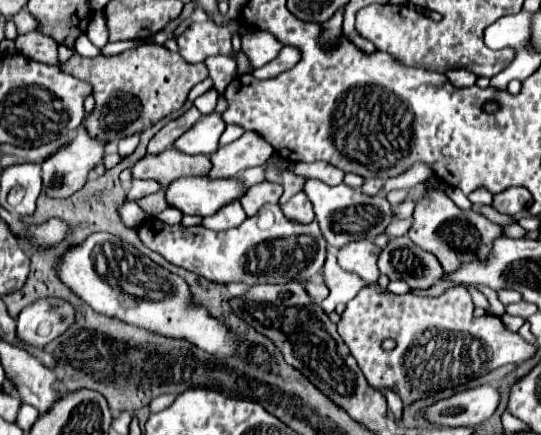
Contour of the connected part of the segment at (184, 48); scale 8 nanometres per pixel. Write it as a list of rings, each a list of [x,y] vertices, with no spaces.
[[[196,19],[190,23],[190,27],[176,37],[178,43],[178,53],[188,61],[188,63],[200,63],[210,55],[232,55],[238,65],[238,75],[242,73],[252,73],[254,67],[250,65],[250,59],[242,51],[232,49],[232,33],[236,29],[236,23],[230,21],[224,27],[216,27],[208,19]]]

